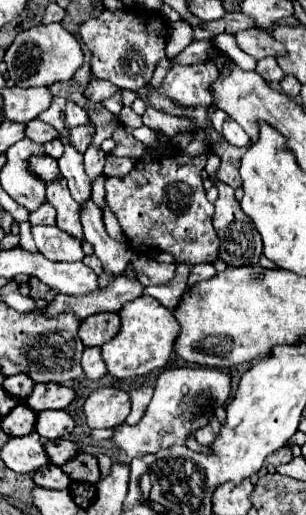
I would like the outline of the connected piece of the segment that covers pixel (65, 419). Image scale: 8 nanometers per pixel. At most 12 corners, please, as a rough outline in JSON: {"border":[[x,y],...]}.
{"border":[[40,411],[36,433],[68,437],[76,421],[68,411]]}

